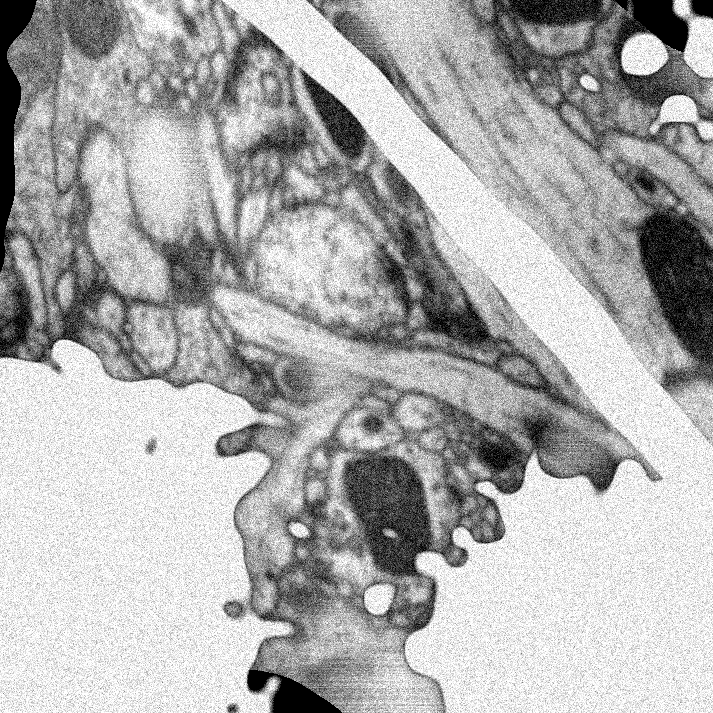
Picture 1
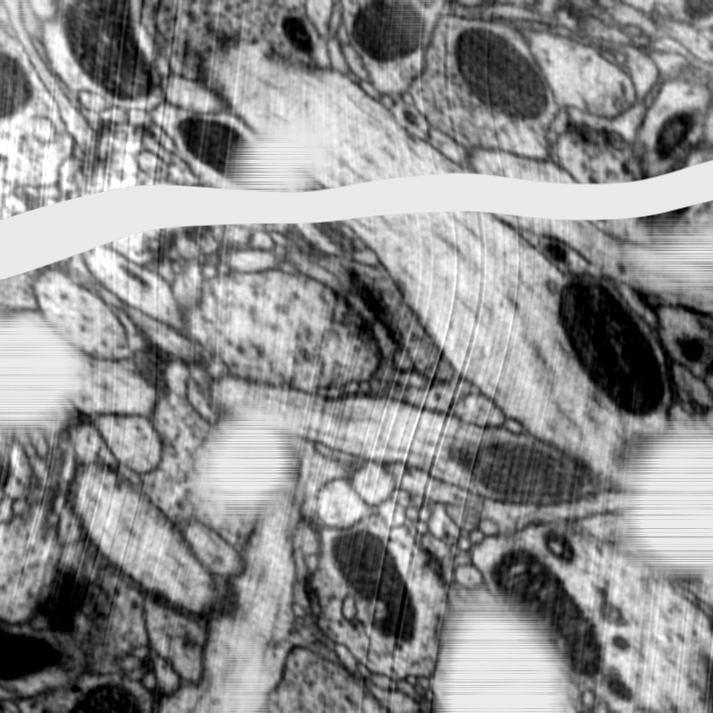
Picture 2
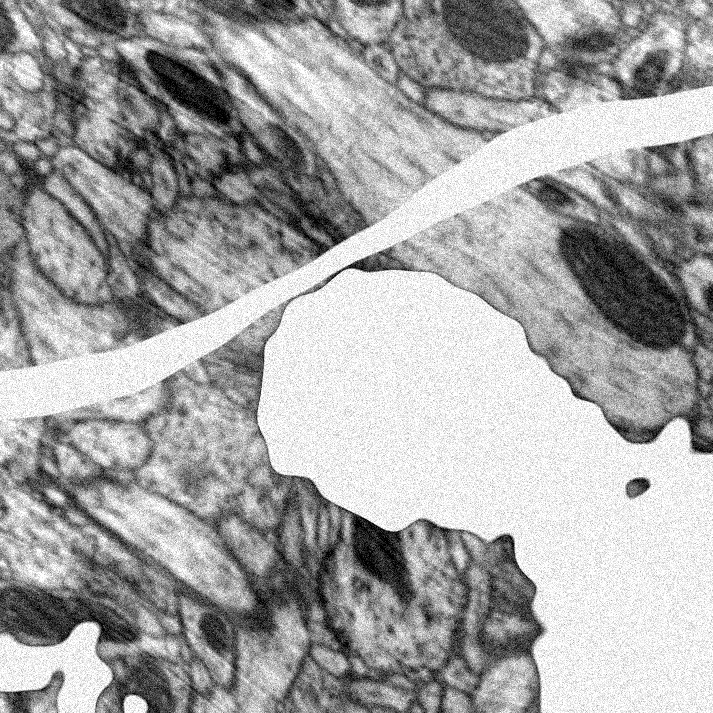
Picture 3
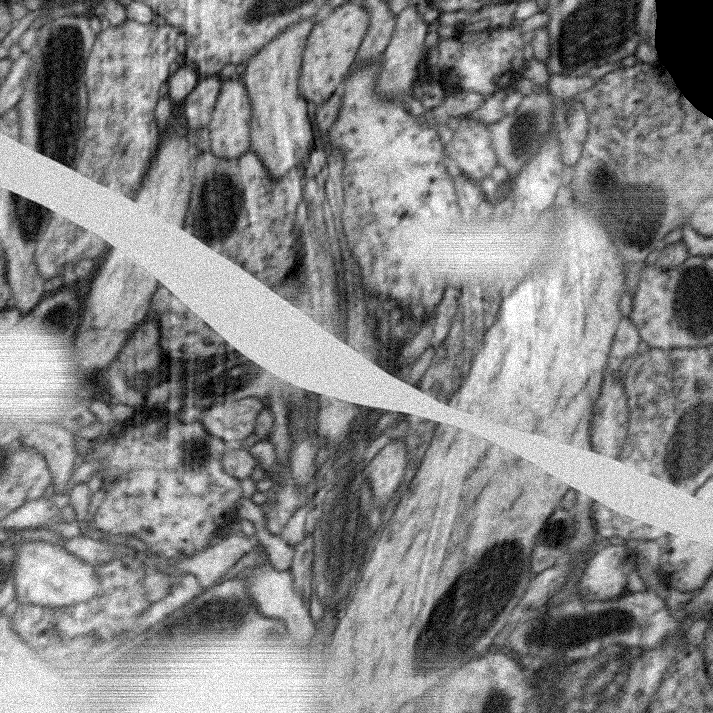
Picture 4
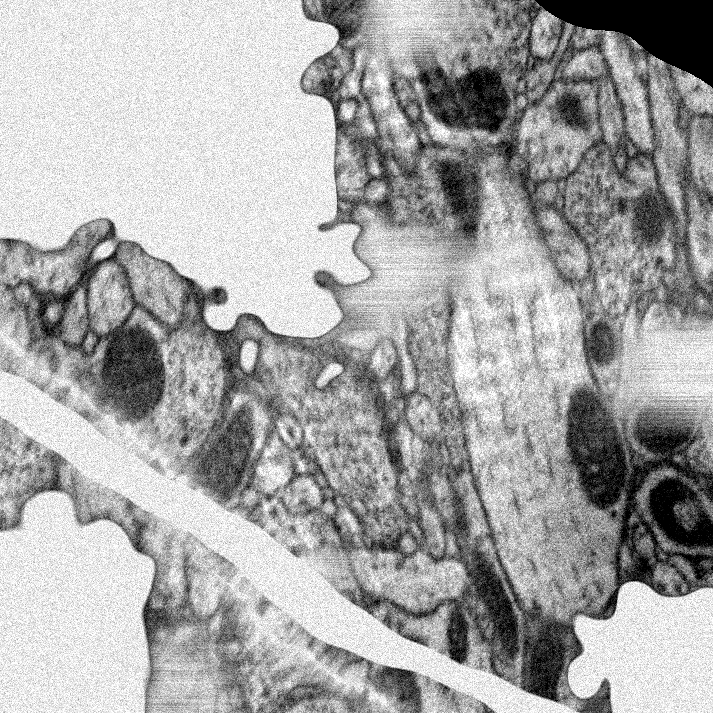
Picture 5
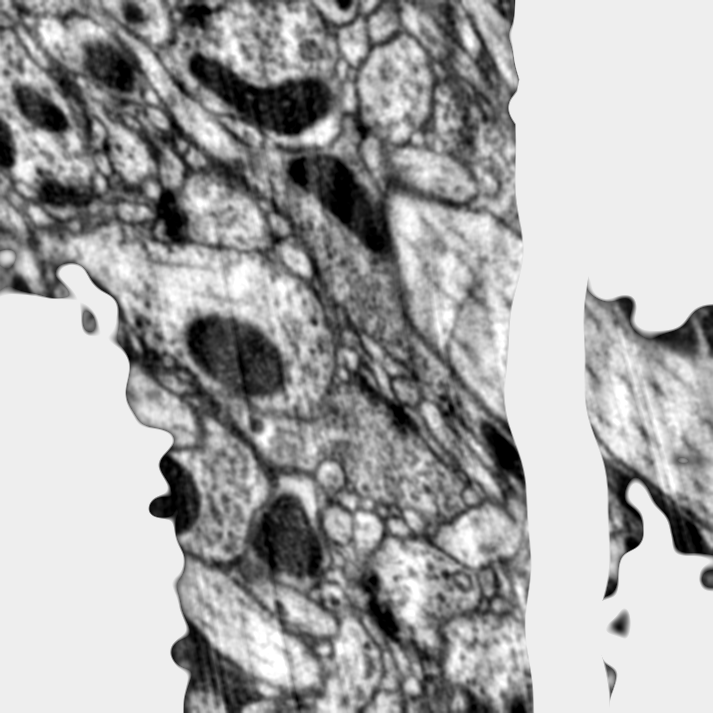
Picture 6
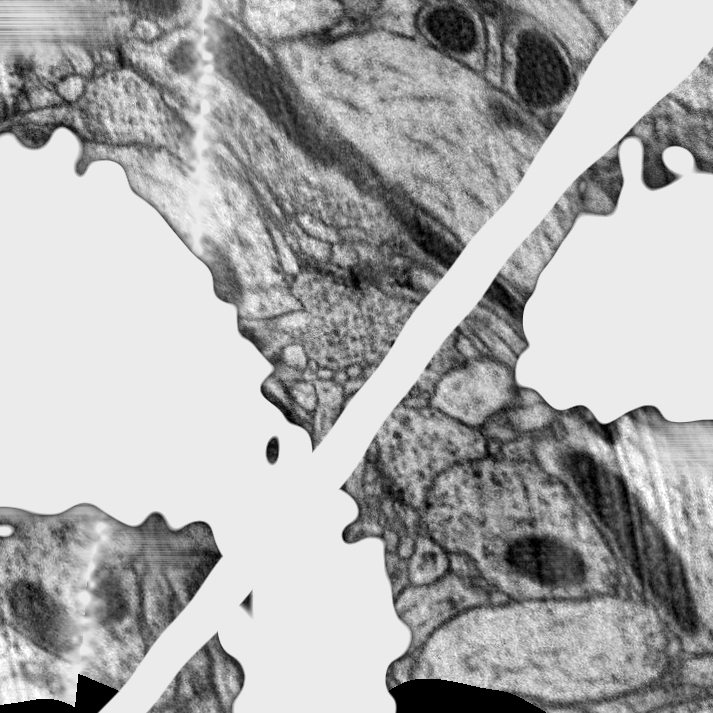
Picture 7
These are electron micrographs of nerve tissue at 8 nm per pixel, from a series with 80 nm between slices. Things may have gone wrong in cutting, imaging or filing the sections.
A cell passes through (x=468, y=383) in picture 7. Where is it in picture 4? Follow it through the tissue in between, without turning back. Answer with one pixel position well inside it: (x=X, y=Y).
(x=273, y=593)

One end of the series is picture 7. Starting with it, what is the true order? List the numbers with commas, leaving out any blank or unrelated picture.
7, 6, 5, 4, 3, 2, 1

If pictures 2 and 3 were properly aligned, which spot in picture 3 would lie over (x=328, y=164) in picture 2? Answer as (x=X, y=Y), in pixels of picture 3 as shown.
(x=294, y=104)

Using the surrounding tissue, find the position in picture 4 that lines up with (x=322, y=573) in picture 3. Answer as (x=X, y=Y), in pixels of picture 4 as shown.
(x=150, y=404)

